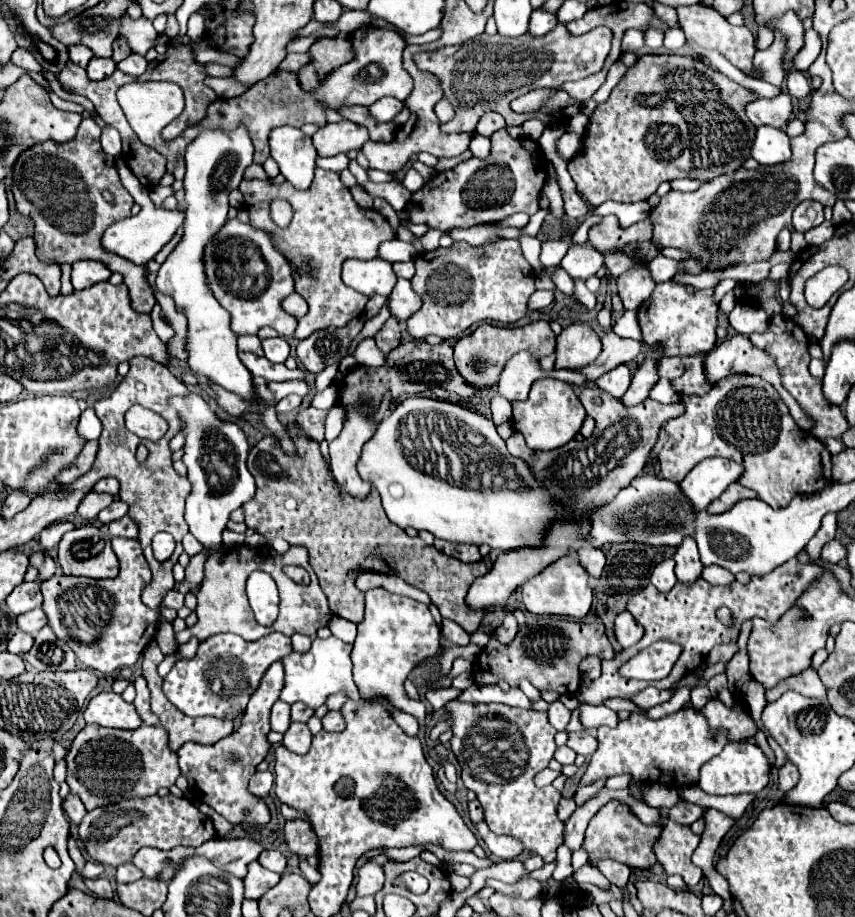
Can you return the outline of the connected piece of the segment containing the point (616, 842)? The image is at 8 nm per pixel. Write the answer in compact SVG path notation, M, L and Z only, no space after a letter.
M608 801L592 819L586 829L584 849L590 853L590 865L596 865L600 859L616 859L620 863L626 863L630 867L650 867L656 863L652 843L656 841L656 835L662 829L658 825L644 825L626 803L622 801Z

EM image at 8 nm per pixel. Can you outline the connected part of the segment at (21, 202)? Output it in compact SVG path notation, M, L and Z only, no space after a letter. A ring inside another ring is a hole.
M84 119L80 123L78 135L74 141L64 143L64 145L54 145L52 141L46 141L42 145L34 145L32 149L24 151L14 167L12 173L12 193L16 199L16 207L22 215L30 217L36 223L36 233L34 233L34 241L36 241L36 255L40 261L44 263L74 263L80 259L94 259L104 263L112 273L120 273L124 277L124 285L128 287L128 295L132 301L132 307L138 313L152 313L152 307L156 303L154 293L150 289L150 285L146 283L146 267L142 265L134 265L132 261L116 255L116 253L108 253L102 245L100 245L100 237L104 235L104 229L108 229L108 225L126 219L130 215L130 207L134 203L132 195L122 187L120 183L120 175L114 163L112 155L106 155L100 147L100 127L96 121L92 119ZM108 189L114 197L116 203L110 205L104 201L102 191Z

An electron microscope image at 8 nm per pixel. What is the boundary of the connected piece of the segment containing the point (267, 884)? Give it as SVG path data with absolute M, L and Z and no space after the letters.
M252 861L248 865L248 875L244 877L244 887L246 887L246 897L248 899L260 899L270 887L278 883L280 875L264 869L258 861Z

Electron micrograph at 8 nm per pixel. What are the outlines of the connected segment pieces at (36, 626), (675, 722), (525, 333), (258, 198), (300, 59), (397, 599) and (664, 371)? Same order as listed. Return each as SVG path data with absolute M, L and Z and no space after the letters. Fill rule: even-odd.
M36 607L28 613L22 613L18 615L18 629L30 633L30 635L36 635L44 625L48 625L48 617L44 617L44 611L42 607Z
M680 709L662 719L648 719L644 713L630 713L626 721L620 721L614 729L598 729L598 749L590 757L586 773L580 785L588 785L600 777L612 777L618 773L630 773L634 779L630 791L640 799L638 785L644 781L658 781L672 787L692 785L698 781L698 769L716 757L728 739L720 733L716 739L710 737L706 719L696 709Z
M536 321L526 327L494 327L488 323L482 323L474 333L460 337L454 345L454 361L460 371L460 375L480 389L492 389L498 383L500 371L504 369L506 361L516 355L518 351L530 351L534 357L542 359L544 355L550 355L554 351L556 337L546 321Z
M316 169L316 177L306 191L298 191L288 181L274 185L268 181L246 179L240 183L240 191L244 195L244 207L248 207L250 225L266 231L272 237L274 247L290 261L292 277L296 285L296 293L300 293L308 303L308 313L298 319L298 327L294 337L306 339L318 329L326 327L342 327L354 317L360 317L368 297L346 287L340 279L342 261L354 259L374 259L378 255L378 247L382 241L390 241L396 237L394 229L380 213L364 211L352 199L346 185L342 185L340 177L332 171ZM282 197L292 203L294 219L286 229L280 229L270 219L270 199Z
M288 53L286 59L280 63L280 69L298 73L298 71L300 71L304 65L308 65L308 63L312 63L312 55L310 55L310 53L304 53L304 55L300 55L300 53Z
M386 589L366 591L366 617L358 625L358 637L351 652L353 680L364 701L386 699L392 707L410 713L424 725L426 705L412 701L404 691L408 673L440 649L440 631L428 605L410 597L388 593Z
M664 357L658 365L660 369L660 377L666 379L678 379L684 373L684 363L680 357Z

